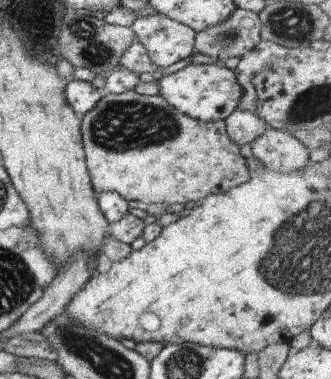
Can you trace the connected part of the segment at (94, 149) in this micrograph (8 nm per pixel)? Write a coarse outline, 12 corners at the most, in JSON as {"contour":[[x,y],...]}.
{"contour":[[161,95],[81,118],[93,192],[187,204],[250,179],[226,121]]}

